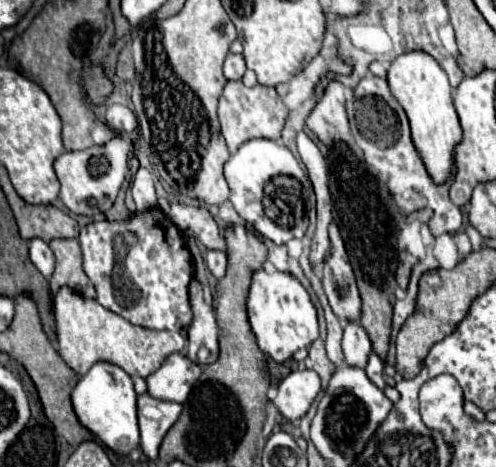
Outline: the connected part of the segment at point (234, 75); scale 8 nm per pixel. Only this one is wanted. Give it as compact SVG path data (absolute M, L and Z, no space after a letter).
M228 54L224 60L224 76L226 80L240 80L246 72L246 64L242 54Z

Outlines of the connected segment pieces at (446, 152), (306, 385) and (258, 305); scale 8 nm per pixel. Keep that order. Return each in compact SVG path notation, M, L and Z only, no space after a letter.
M410 50L396 56L388 66L388 84L394 98L406 110L412 140L420 152L434 182L442 184L450 176L450 166L454 160L454 148L462 138L460 120L452 104L452 88L442 66L424 50Z
M302 368L290 372L278 386L278 396L274 398L274 406L288 420L302 418L316 394L320 392L320 378L314 370Z
M264 268L252 274L248 290L248 320L256 334L258 346L276 362L288 360L296 350L308 348L318 338L318 316L310 294L290 272L266 272Z

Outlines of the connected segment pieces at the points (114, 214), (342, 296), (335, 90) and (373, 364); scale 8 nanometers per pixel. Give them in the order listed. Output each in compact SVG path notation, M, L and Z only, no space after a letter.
M120 192L120 196L118 196L118 200L112 204L112 208L104 212L104 216L106 216L108 220L124 220L124 218L128 218L128 214L130 214L130 212L124 208L124 202L122 202L122 192Z
M332 222L328 228L330 234L330 254L324 260L322 284L328 296L328 302L338 318L358 320L360 318L360 294L356 286L356 276L350 266L348 252L344 248L344 240L340 236L338 226Z
M330 80L322 98L310 112L306 126L330 148L336 140L352 146L348 118L344 110L344 84Z
M370 352L370 356L368 356L368 364L366 364L366 374L368 374L368 378L380 388L380 390L384 390L384 378L382 378L382 368L384 368L384 362L382 362L382 358L376 354L376 352Z

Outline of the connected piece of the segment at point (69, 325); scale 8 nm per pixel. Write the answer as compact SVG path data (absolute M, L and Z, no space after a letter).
M68 286L60 288L60 292L54 296L54 316L56 316L56 336L58 336L58 354L62 356L62 360L78 374L86 374L90 370L92 364L104 360L104 362L110 362L110 364L116 364L120 366L124 372L128 372L132 378L146 378L150 376L152 372L156 372L162 362L174 354L174 352L180 352L186 344L184 336L182 334L172 334L168 330L150 330L150 328L142 328L142 326L134 326L130 322L126 322L122 316L106 310L104 306L100 306L96 300L88 300L88 298L82 298L78 292L70 290Z

